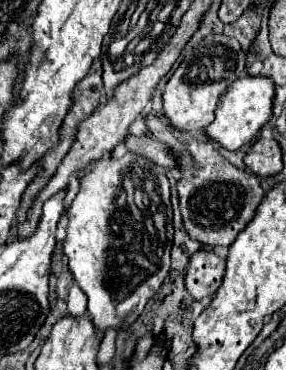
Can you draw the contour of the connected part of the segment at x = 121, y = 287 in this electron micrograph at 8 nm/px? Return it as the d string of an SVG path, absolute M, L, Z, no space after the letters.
M126 153L120 159L104 157L92 165L92 169L80 177L80 189L68 207L70 225L64 239L64 255L78 287L88 297L88 313L94 327L102 333L108 329L128 329L146 309L148 301L162 287L170 271L170 251L174 241L172 207L170 207L170 183L164 173L156 171L148 159Z

